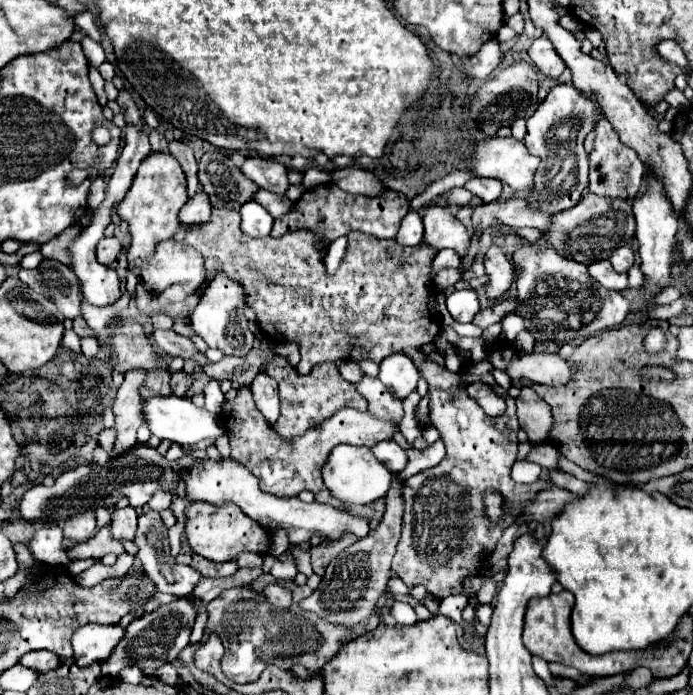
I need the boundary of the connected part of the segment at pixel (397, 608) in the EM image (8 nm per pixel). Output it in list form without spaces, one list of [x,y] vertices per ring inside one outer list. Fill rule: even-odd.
[[[395,601],[391,607],[391,615],[398,624],[409,626],[417,622],[414,609],[410,604],[403,601]]]

